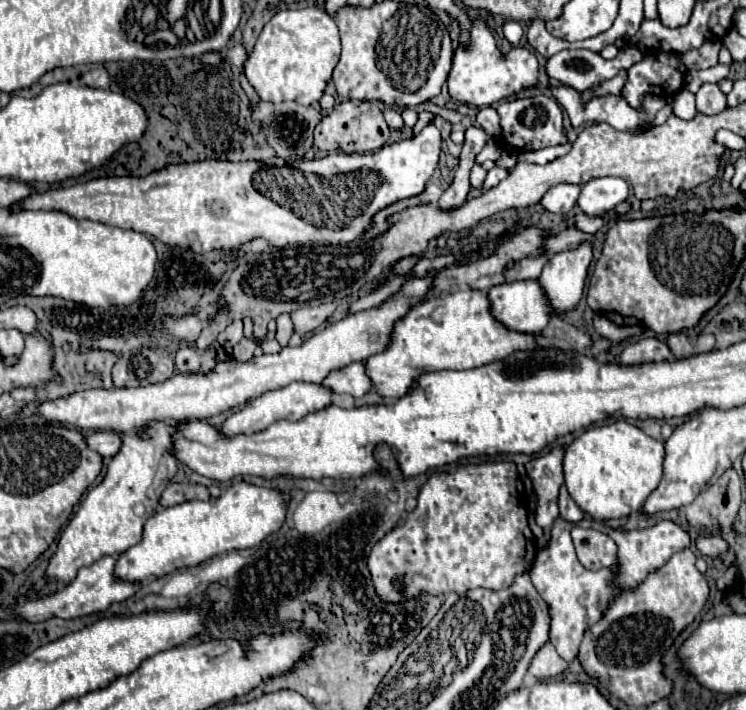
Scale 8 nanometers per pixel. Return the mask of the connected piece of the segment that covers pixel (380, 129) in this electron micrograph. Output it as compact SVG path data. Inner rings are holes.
M343 101L325 115L313 131L313 145L321 151L345 151L345 153L365 153L381 149L389 139L389 127L377 105L369 101Z

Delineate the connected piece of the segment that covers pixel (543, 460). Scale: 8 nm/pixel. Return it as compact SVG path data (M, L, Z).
M555 447L549 453L533 457L527 465L527 475L533 481L537 493L537 525L543 529L543 535L537 539L537 545L543 549L551 539L551 525L559 517L557 495L563 485L563 449Z

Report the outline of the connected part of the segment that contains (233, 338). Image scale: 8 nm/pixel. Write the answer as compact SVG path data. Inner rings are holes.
M231 323L221 335L219 335L219 343L225 347L225 349L229 349L229 347L233 347L235 343L239 343L243 339L243 323Z

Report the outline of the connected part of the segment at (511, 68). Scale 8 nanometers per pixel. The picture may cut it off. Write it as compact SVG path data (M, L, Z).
M481 21L471 27L469 45L457 45L453 55L451 73L447 79L449 93L461 103L471 103L477 107L497 103L505 97L517 95L525 89L533 89L539 81L539 63L531 49L513 47L509 53L501 53L495 45L495 39Z

